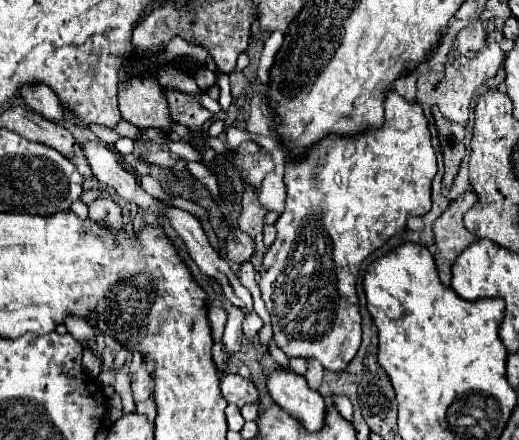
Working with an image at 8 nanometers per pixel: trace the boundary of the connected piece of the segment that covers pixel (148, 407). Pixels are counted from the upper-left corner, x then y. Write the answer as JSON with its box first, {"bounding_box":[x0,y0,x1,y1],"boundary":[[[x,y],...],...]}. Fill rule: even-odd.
{"bounding_box":[137,396,157,422],"boundary":[[[149,396],[145,402],[139,402],[139,404],[137,404],[137,412],[147,414],[147,416],[149,416],[149,420],[153,422],[153,420],[155,420],[155,414],[157,414],[157,404],[155,404],[153,396]]]}

